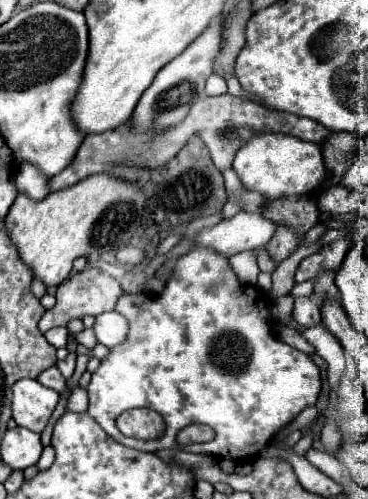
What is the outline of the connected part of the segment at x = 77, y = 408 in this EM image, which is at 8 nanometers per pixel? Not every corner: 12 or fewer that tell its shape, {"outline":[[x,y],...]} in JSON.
{"outline":[[76,386],[68,398],[70,412],[86,412],[88,390]]}

